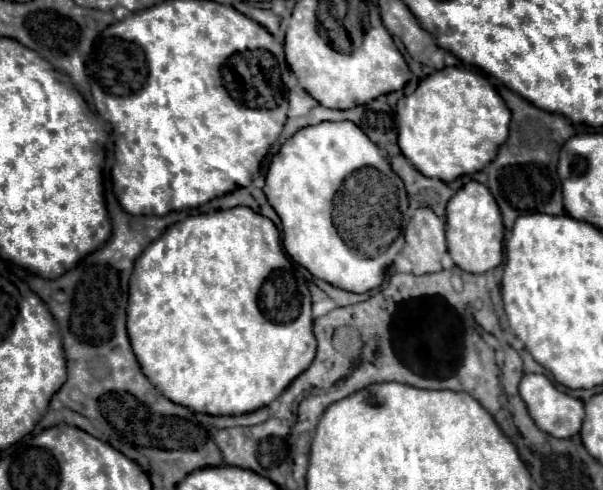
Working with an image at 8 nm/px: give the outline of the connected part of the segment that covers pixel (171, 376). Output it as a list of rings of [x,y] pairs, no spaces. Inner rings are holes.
[[[238,206],[226,211],[214,211],[206,215],[194,215],[186,217],[184,221],[174,223],[164,231],[164,237],[160,235],[156,241],[152,241],[144,253],[136,259],[134,271],[130,275],[128,291],[128,307],[126,327],[134,355],[138,357],[138,363],[144,371],[144,375],[150,379],[150,383],[166,395],[170,401],[190,407],[200,413],[208,415],[244,415],[252,413],[260,407],[266,407],[272,403],[302,371],[306,371],[316,355],[316,339],[312,333],[312,309],[310,309],[310,293],[296,285],[294,269],[290,259],[284,255],[280,247],[280,233],[276,225],[254,213],[250,207]]]

